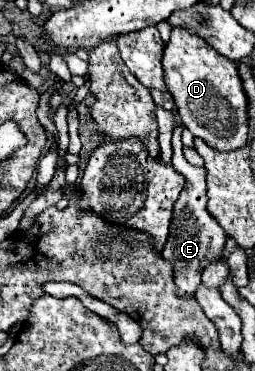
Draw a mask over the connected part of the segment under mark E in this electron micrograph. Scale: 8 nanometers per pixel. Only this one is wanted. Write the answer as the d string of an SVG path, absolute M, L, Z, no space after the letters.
M179 124L172 135L172 165L178 173L186 177L186 187L180 193L176 205L174 205L174 215L172 215L172 227L170 227L170 237L162 249L162 257L168 259L174 265L174 277L178 285L178 295L180 297L190 297L194 295L196 287L200 285L200 273L204 265L212 259L218 259L226 241L224 229L208 215L206 209L206 171L200 167L192 167L184 155L182 155L181 134L183 127Z

